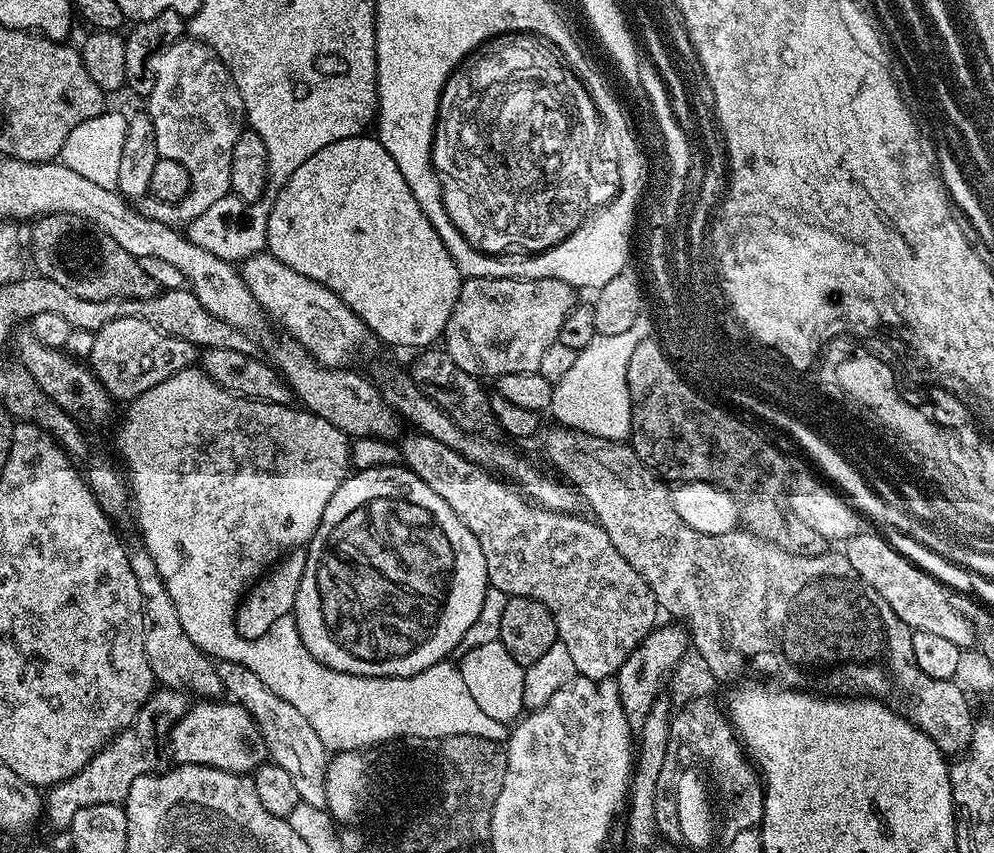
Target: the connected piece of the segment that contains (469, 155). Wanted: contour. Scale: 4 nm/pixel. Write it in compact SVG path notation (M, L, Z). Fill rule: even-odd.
M504 32L501 36L493 36L491 40L483 41L478 51L467 57L446 82L444 93L440 96L440 115L436 118L436 137L432 139L432 165L442 177L446 212L450 214L450 220L454 222L454 226L458 226L466 242L470 242L480 252L489 254L502 254L507 251L504 236L513 236L516 240L539 241L541 237L538 235L538 224L542 224L544 228L544 222L548 220L564 220L564 233L567 236L574 234L574 230L583 227L592 213L603 208L618 191L610 181L600 180L599 174L592 169L592 159L595 161L598 156L601 131L602 121L596 104L592 101L592 95L560 55L559 48L550 47L549 41L534 32Z

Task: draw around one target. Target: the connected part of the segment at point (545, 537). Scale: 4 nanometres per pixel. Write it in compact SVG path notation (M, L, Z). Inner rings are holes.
M421 431L413 434L414 436L408 436L404 441L399 441L398 447L400 449L401 461L411 472L418 474L418 478L422 478L422 482L426 482L426 486L430 486L430 490L434 490L434 494L438 494L438 498L442 498L448 503L454 510L454 514L458 514L458 518L462 518L462 522L466 522L470 534L474 534L474 538L478 538L478 546L482 546L482 554L486 558L489 585L508 593L509 596L529 596L546 605L552 612L552 617L556 619L557 637L568 649L570 658L573 659L574 666L579 675L588 677L591 680L607 680L615 677L625 658L657 627L658 620L656 618L658 614L660 615L660 607L657 599L654 598L649 583L634 570L632 564L627 562L626 558L622 557L622 554L618 552L618 548L610 541L609 535L606 534L604 528L597 521L590 518L587 518L588 520L580 518L578 514L550 512L547 508L541 508L539 504L521 495L511 483L497 478L489 469L466 459L462 454L458 454L458 450L450 450L450 446L442 446L442 442L438 442L438 438L430 438Z

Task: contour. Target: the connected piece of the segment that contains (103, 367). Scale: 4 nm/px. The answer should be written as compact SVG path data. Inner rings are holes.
M114 318L114 322L106 322L106 326L95 333L90 367L115 401L131 402L150 390L150 386L158 386L158 382L166 382L166 378L178 374L184 368L193 367L197 360L197 345L168 336L162 330L150 326L150 322L142 322L142 318Z

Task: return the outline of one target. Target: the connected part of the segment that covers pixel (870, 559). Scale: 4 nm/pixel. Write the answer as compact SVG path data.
M862 530L856 536L851 536L843 545L842 551L845 558L858 570L862 582L870 586L886 602L890 602L890 610L902 618L902 622L913 632L930 630L930 634L939 634L954 642L961 650L971 649L976 642L976 635L970 622L958 610L950 606L950 592L940 581L924 572L916 564L912 564L898 550L889 546L887 539L882 535L875 536L868 530Z

